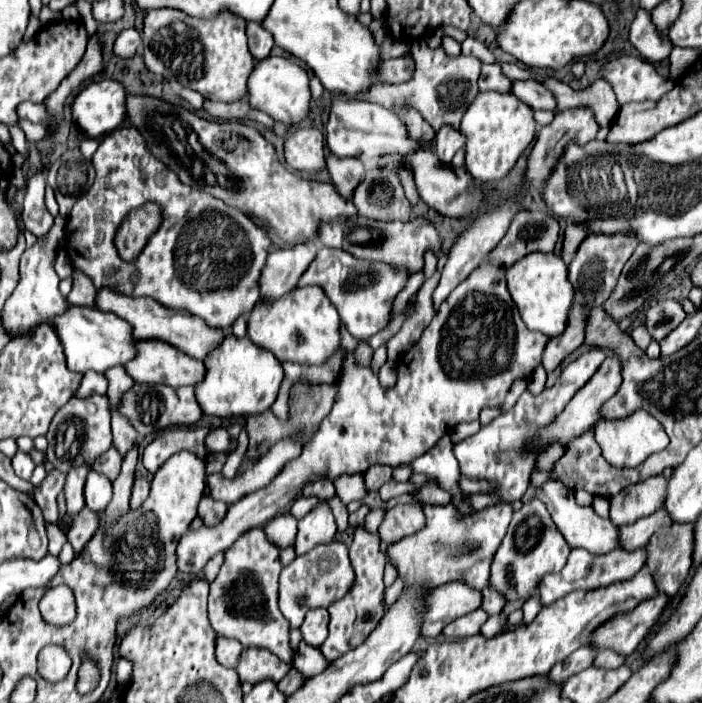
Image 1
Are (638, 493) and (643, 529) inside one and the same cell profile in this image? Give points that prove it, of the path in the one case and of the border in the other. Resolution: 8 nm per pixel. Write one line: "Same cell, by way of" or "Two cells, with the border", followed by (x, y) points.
Two cells, with the border (618, 527), (633, 525), (640, 519), (646, 518), (647, 516), (650, 516), (651, 514), (657, 512), (657, 510), (663, 508)

